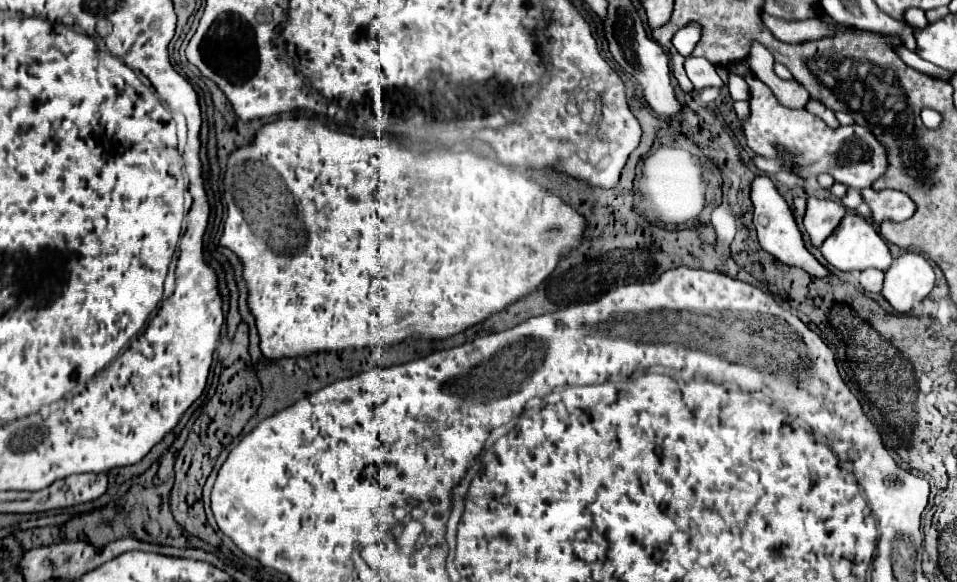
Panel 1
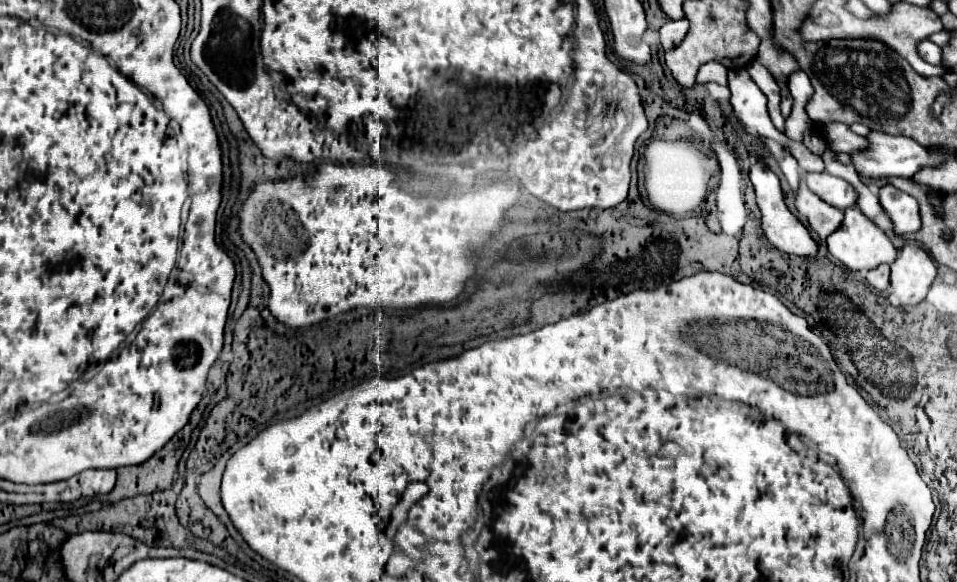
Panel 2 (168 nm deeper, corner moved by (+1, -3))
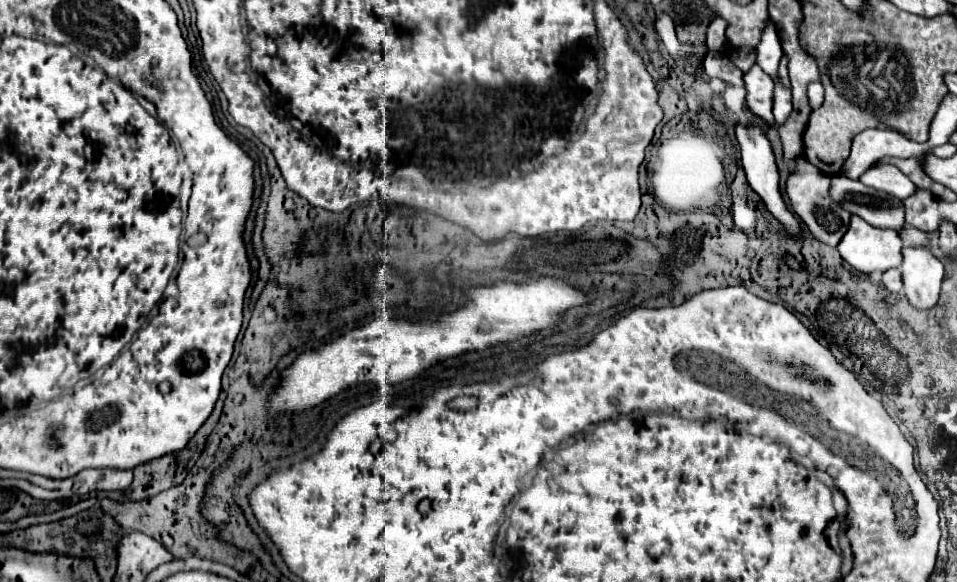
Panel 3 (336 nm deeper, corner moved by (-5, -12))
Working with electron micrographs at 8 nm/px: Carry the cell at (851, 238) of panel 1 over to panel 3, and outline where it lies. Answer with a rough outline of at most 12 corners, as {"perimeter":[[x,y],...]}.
{"perimeter":[[853,215],[837,245],[857,271],[899,267],[901,239]]}

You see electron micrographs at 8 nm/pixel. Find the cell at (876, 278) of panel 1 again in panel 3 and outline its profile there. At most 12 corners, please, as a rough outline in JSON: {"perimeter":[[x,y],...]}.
{"perimeter":[[899,269],[883,273],[883,285],[891,293],[899,293],[901,273]]}

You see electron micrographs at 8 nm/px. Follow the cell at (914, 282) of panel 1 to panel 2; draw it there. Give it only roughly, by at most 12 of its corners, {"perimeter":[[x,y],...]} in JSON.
{"perimeter":[[907,242],[891,264],[893,300],[919,304],[935,260]]}

